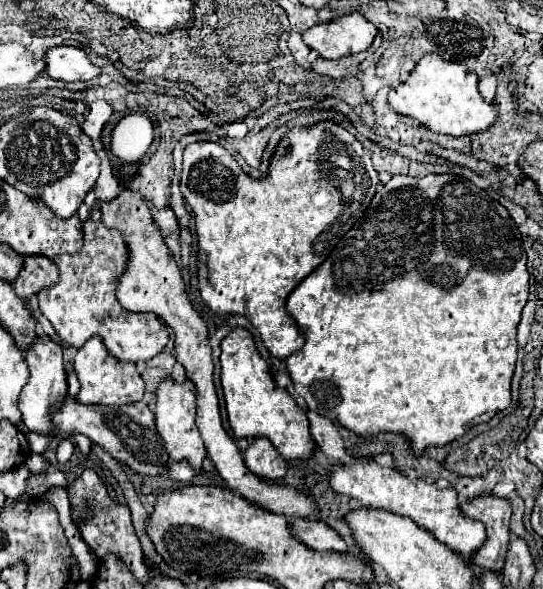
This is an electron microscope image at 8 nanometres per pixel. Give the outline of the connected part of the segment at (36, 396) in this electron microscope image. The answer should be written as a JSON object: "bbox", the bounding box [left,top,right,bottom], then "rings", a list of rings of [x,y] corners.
{"bbox":[21,334,67,432],"rings":[[[37,334],[29,350],[25,350],[25,360],[29,364],[31,376],[29,384],[21,390],[21,414],[23,424],[33,432],[53,432],[51,420],[49,420],[49,408],[65,398],[67,394],[67,378],[63,368],[63,356],[61,356],[61,344],[53,342],[47,334]]]}

